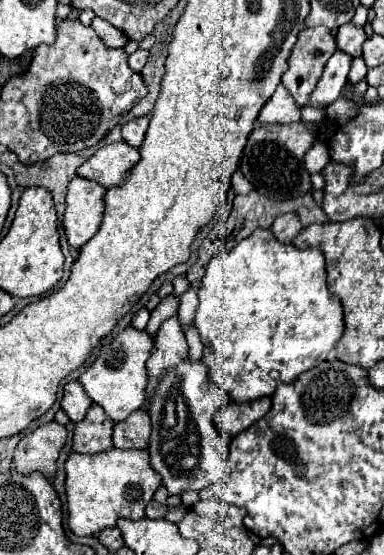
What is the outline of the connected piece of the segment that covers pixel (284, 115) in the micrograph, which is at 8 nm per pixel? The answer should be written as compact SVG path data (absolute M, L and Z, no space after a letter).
M280 84L272 98L264 104L260 110L258 122L260 124L290 124L300 122L300 106L295 102L291 94Z

